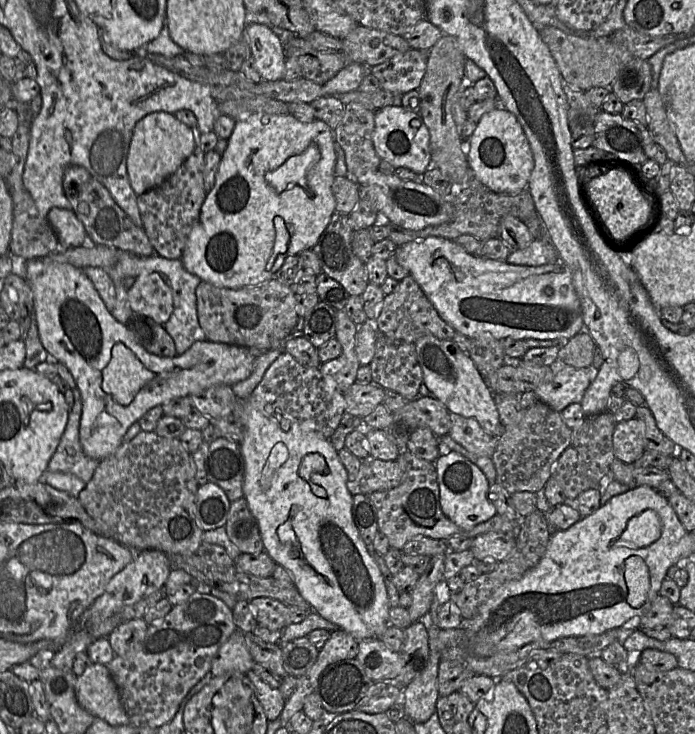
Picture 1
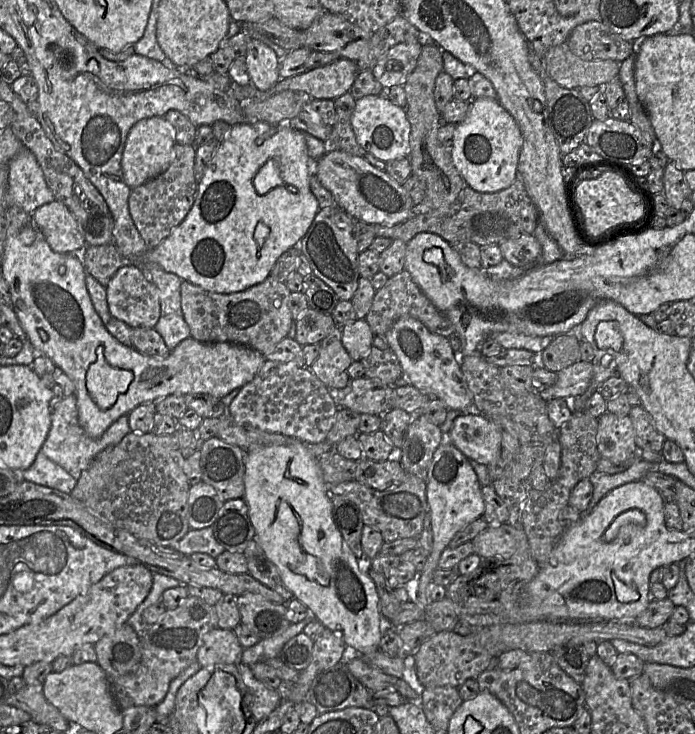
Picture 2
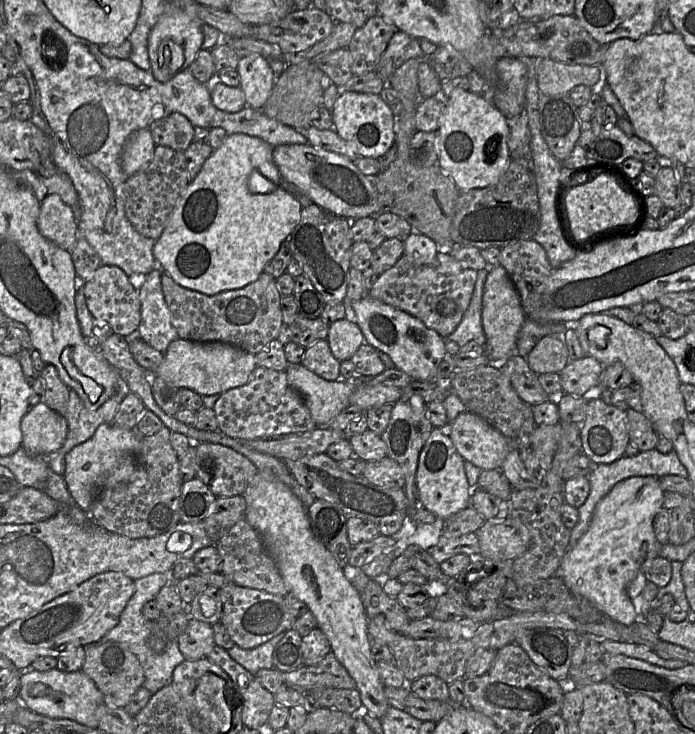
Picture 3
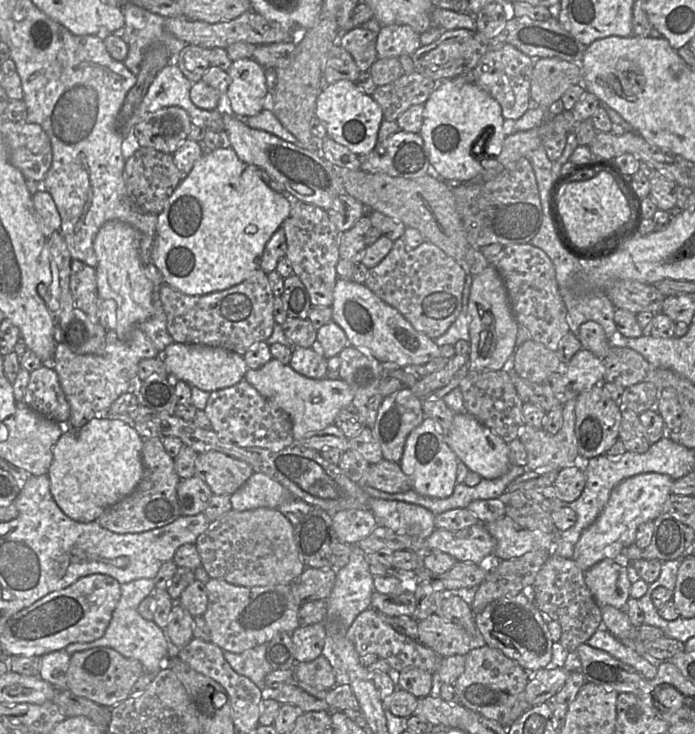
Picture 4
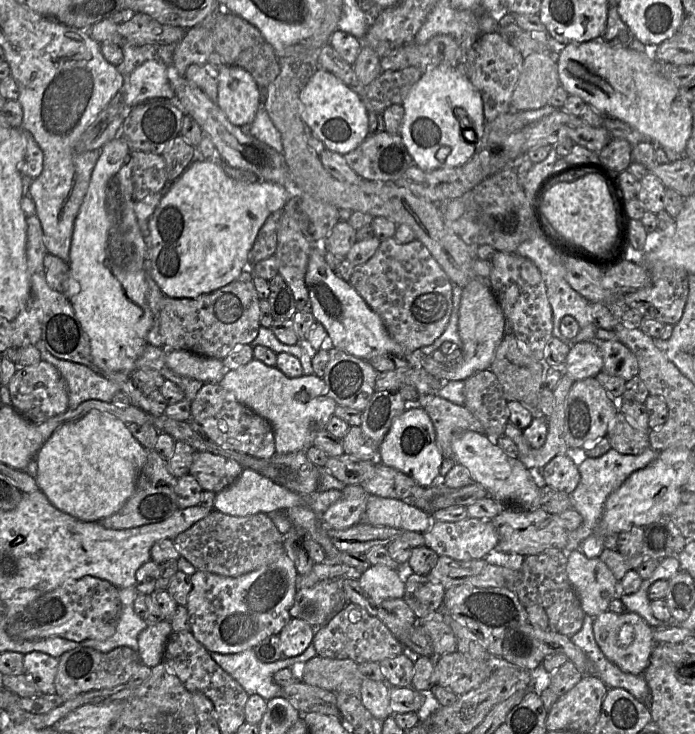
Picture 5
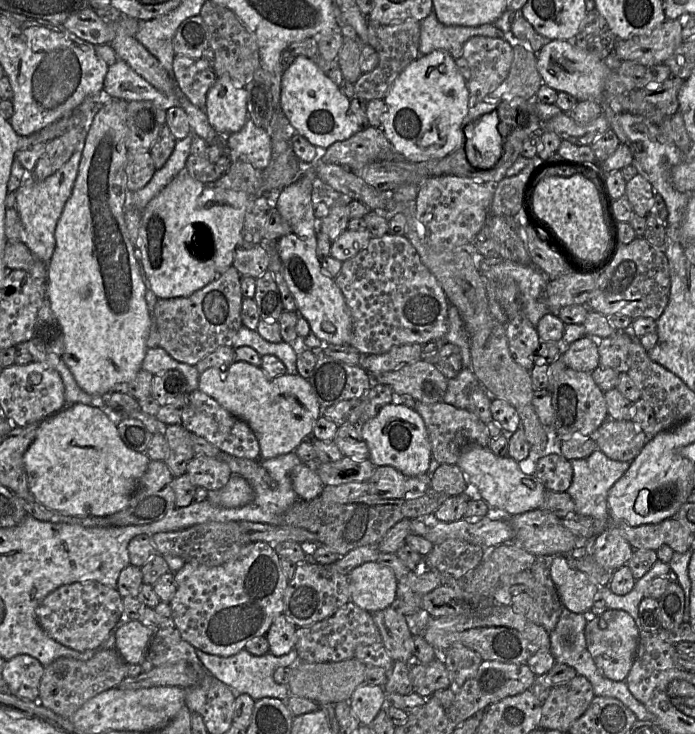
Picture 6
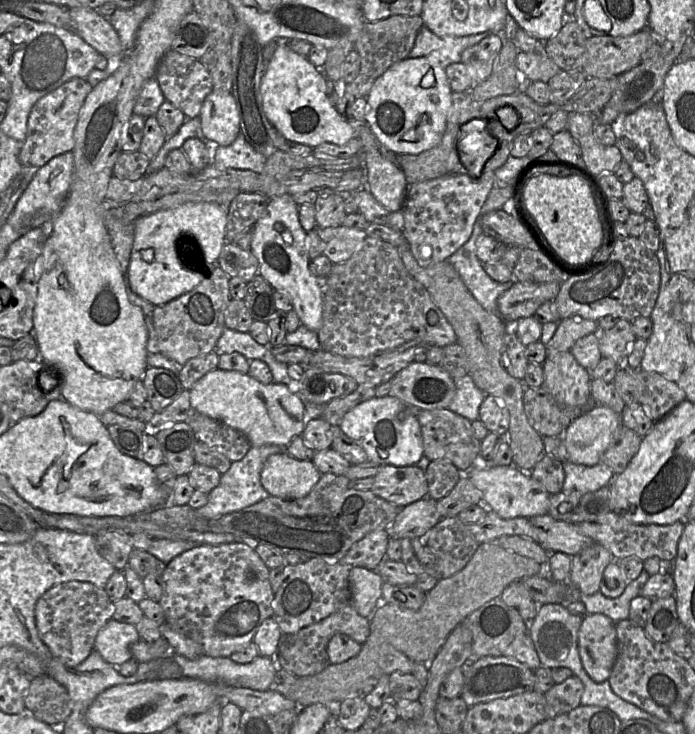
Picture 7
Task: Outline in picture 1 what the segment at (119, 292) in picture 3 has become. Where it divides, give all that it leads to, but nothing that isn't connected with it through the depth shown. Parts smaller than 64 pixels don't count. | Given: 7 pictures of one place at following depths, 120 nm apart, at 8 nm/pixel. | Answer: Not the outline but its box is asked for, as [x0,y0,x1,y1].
[127,270,173,325]

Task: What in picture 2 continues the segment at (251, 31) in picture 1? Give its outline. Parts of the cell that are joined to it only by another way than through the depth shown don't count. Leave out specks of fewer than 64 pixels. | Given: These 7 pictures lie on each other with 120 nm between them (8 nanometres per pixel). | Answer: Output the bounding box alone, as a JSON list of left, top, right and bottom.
[244,39,281,91]

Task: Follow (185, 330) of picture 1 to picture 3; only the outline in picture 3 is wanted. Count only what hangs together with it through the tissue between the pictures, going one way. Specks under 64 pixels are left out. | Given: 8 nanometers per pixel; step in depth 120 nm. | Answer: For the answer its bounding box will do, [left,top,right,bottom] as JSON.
[137,268,179,353]

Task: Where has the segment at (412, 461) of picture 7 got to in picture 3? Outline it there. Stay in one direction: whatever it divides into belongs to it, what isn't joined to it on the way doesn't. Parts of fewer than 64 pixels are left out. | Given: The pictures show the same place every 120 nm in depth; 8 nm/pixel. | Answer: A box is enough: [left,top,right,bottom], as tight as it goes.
[416,428,472,520]

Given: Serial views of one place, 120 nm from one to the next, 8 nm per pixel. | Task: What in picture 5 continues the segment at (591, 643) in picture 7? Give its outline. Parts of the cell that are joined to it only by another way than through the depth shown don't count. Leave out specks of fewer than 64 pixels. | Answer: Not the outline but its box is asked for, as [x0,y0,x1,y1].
[593,611,656,675]

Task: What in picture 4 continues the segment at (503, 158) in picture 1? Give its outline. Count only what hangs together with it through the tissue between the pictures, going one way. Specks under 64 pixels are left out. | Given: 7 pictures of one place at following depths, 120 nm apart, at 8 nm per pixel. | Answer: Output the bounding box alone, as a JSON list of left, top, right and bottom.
[419,79,507,182]

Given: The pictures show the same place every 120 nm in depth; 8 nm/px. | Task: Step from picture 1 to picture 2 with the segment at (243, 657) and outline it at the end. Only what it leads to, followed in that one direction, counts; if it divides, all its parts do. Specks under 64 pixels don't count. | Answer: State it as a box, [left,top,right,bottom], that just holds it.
[197,628,243,668]

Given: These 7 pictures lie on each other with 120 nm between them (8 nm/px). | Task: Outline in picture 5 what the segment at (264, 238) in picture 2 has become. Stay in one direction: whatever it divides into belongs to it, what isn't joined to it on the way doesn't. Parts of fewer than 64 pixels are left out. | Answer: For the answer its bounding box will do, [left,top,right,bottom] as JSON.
[146,159,288,298]

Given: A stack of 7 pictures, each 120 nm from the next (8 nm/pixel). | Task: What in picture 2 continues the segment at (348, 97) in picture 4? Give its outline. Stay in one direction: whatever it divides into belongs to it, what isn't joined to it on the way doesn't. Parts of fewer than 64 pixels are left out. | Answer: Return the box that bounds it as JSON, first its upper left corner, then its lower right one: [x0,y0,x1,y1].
[351,95,411,162]

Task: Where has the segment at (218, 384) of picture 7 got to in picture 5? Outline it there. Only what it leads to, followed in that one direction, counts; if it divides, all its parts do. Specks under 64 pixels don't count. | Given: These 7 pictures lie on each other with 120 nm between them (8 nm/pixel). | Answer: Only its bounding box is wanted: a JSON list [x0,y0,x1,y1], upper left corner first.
[218,359,337,454]

